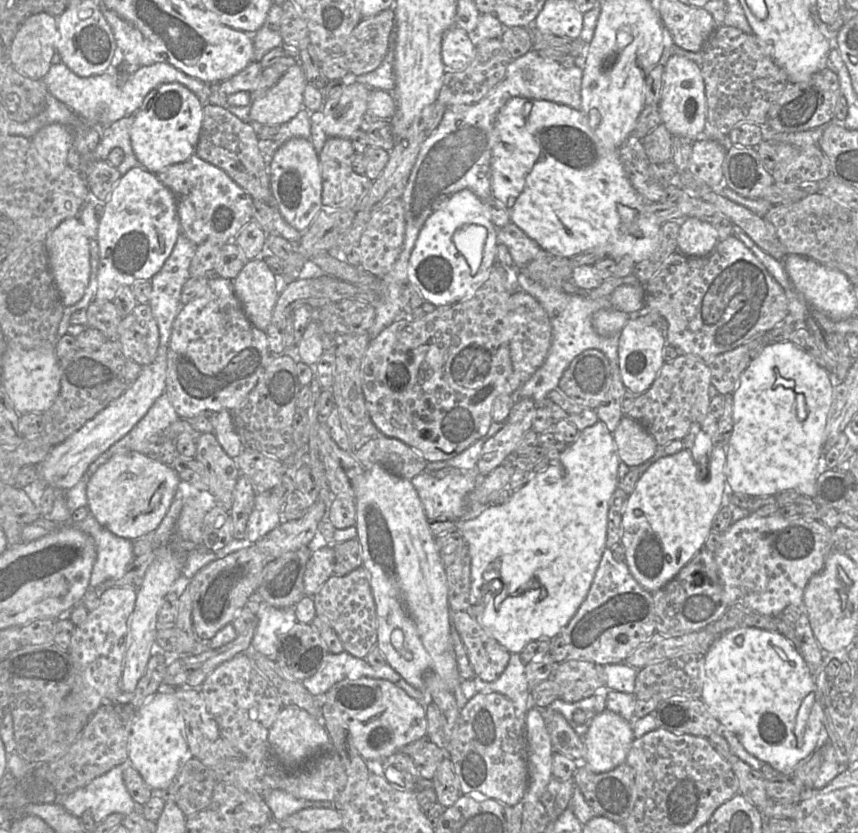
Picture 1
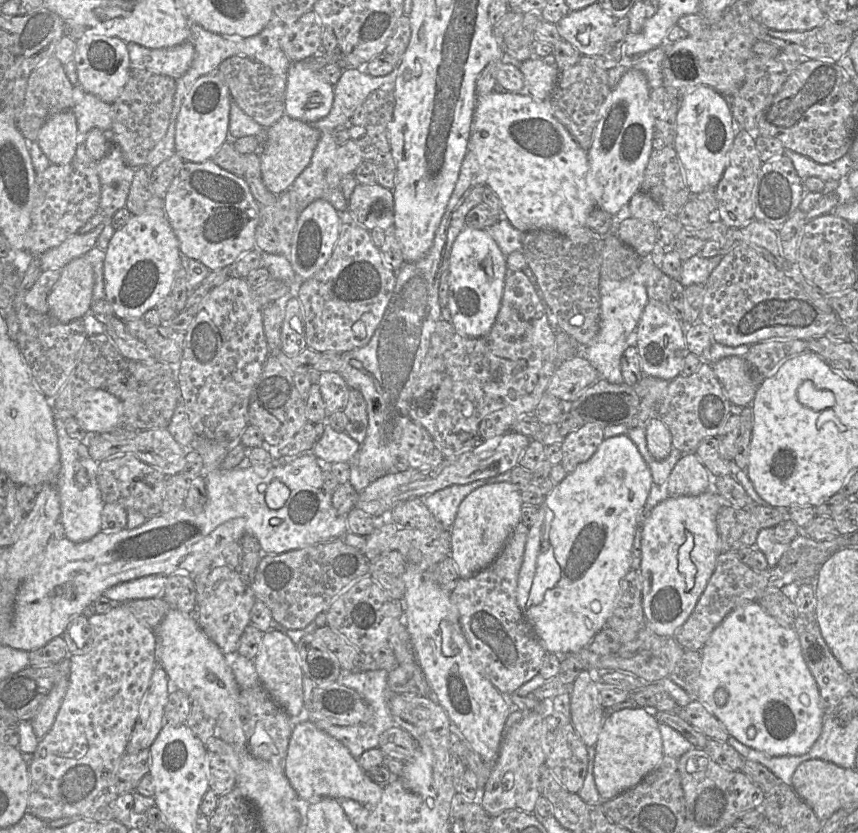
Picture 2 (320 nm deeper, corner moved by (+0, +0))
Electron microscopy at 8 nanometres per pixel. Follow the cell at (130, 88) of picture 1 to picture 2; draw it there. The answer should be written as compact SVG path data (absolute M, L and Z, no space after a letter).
M80 85L73 89L73 108L79 135L85 136L91 129L110 131L112 124L111 104L86 92Z

